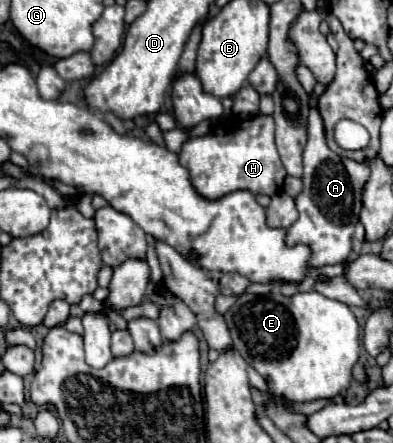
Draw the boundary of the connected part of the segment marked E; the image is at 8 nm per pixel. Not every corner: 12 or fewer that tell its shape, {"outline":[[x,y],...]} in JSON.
{"outline":[[314,290],[242,294],[238,354],[290,402],[350,386],[360,328]]}

